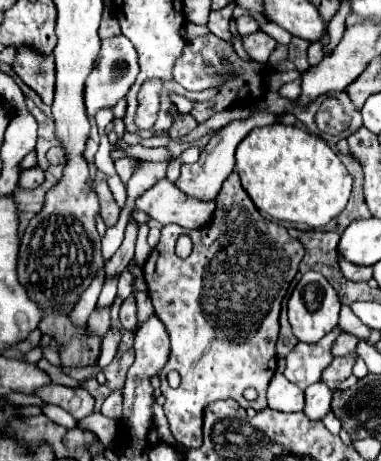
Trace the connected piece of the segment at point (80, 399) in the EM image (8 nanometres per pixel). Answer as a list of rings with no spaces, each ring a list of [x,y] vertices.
[[[46,384],[34,392],[34,396],[42,398],[46,404],[56,404],[70,412],[76,420],[82,420],[92,414],[94,398],[84,388],[68,388],[58,384]]]

